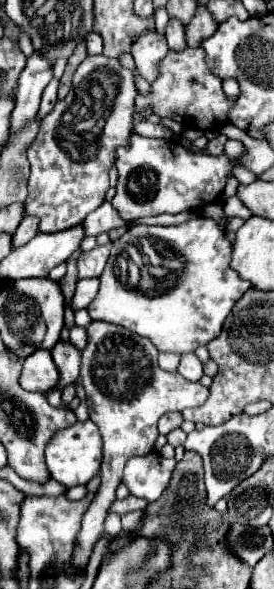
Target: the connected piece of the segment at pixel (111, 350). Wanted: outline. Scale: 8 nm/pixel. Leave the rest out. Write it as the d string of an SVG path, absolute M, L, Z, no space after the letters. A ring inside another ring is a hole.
M91 321L85 331L87 345L81 351L81 383L87 393L89 419L99 427L99 433L103 437L103 463L99 471L99 491L95 493L81 519L81 529L71 557L73 571L87 569L95 543L105 535L103 523L111 503L115 501L115 489L121 483L123 467L131 457L147 455L153 449L153 443L159 437L159 417L169 411L199 407L209 397L209 389L199 381L187 381L177 371L163 371L157 365L157 349L149 343L149 339L143 339L141 335L127 331L125 327L107 321Z

